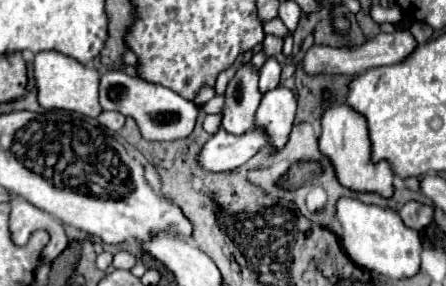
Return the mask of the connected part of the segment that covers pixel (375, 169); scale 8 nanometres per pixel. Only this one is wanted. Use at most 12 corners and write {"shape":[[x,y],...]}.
{"shape":[[337,100],[321,116],[321,154],[341,186],[393,196],[393,172],[369,160],[361,114]]}

